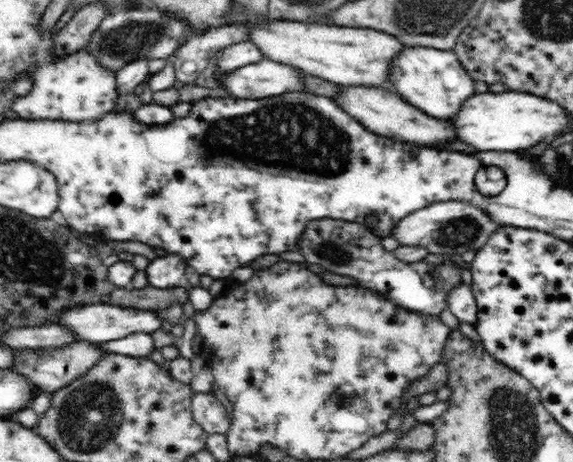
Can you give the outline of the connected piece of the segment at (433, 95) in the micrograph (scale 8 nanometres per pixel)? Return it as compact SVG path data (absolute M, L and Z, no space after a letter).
M416 46L404 48L408 48L408 57L404 57L404 65L400 65L400 89L394 92L423 113L432 113L431 117L443 120L456 117L464 103L476 94L475 80L468 75L457 55L453 50Z

